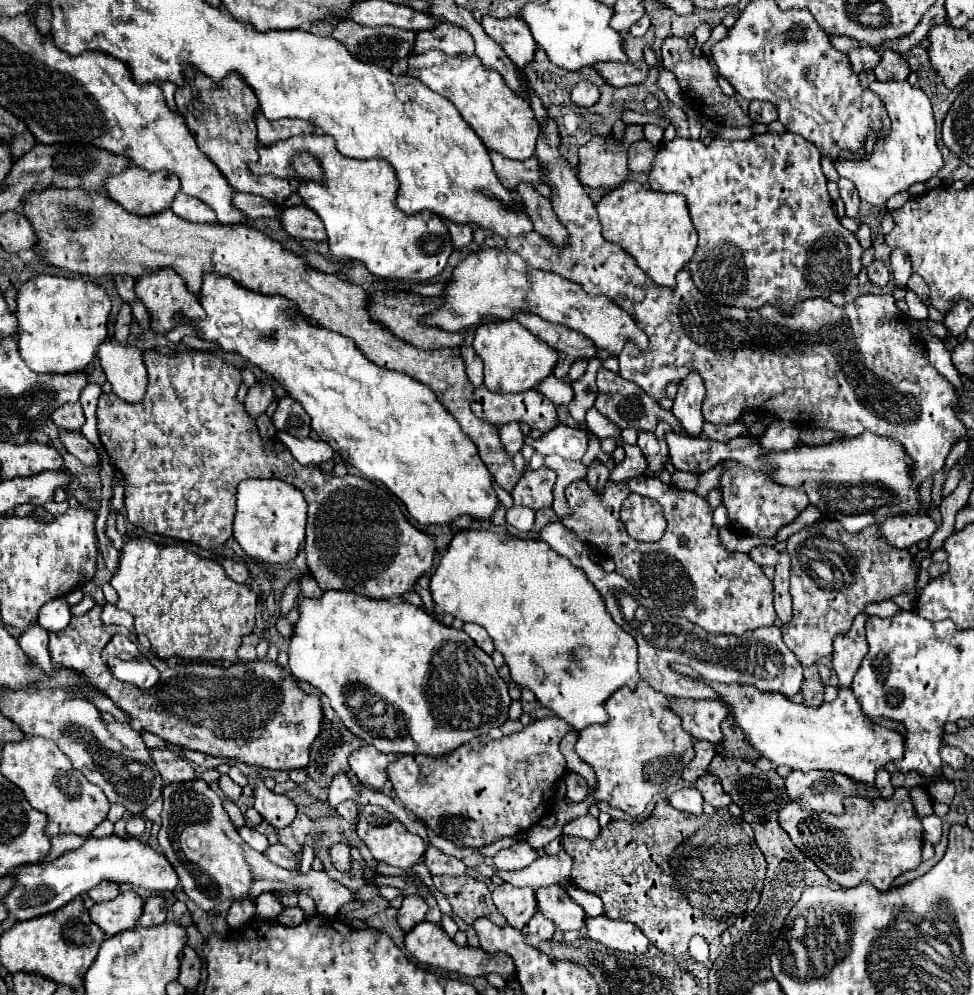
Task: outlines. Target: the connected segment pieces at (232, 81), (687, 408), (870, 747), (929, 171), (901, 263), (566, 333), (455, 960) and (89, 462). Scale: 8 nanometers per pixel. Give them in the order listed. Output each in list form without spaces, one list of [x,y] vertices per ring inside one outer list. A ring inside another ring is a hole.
[[[195,73],[193,81],[183,83],[175,91],[175,103],[177,111],[187,119],[189,129],[193,129],[199,149],[209,155],[209,159],[219,167],[219,171],[227,177],[229,185],[235,191],[245,191],[253,195],[261,195],[265,199],[277,201],[277,205],[283,205],[283,201],[297,189],[297,181],[293,179],[281,179],[275,175],[255,175],[249,171],[247,163],[257,161],[257,129],[255,129],[255,109],[259,107],[255,91],[245,83],[245,79],[239,73],[225,75],[219,83],[209,79],[203,73]],[[193,87],[197,89],[197,97],[193,95]]]
[[[689,371],[689,375],[681,381],[673,413],[687,431],[689,437],[699,437],[703,427],[703,415],[701,415],[701,403],[705,397],[705,385],[703,379],[697,375],[697,371]]]
[[[711,683],[711,687],[719,693],[727,715],[735,719],[753,749],[775,765],[787,765],[805,773],[825,769],[845,773],[855,781],[873,783],[877,769],[903,757],[903,737],[897,731],[869,721],[851,689],[839,689],[837,699],[831,703],[809,707],[793,703],[781,693],[763,693],[751,685]]]
[[[873,81],[869,89],[879,95],[887,109],[891,119],[891,133],[881,143],[877,143],[869,161],[839,159],[835,161],[835,169],[841,177],[847,177],[855,183],[863,201],[885,207],[887,199],[891,199],[895,193],[907,191],[913,183],[929,181],[931,177],[935,177],[943,169],[943,159],[935,141],[937,137],[931,103],[919,87],[911,87],[907,81]]]
[[[893,249],[889,263],[891,263],[891,275],[893,275],[893,279],[897,281],[897,285],[899,285],[901,289],[905,289],[907,279],[909,279],[911,273],[913,273],[913,271],[911,271],[909,257],[905,255],[905,251],[897,251],[897,249]]]
[[[515,313],[511,319],[517,319],[517,323],[521,323],[525,329],[529,329],[533,335],[537,335],[541,341],[549,343],[557,351],[559,363],[553,371],[553,375],[557,379],[567,375],[567,371],[575,359],[579,359],[579,357],[589,359],[589,357],[597,355],[595,345],[585,335],[581,335],[569,327],[545,321],[533,313]]]
[[[421,921],[411,931],[407,931],[403,943],[405,943],[405,949],[419,963],[425,963],[425,965],[431,965],[431,967],[439,967],[439,969],[447,969],[447,971],[457,971],[457,973],[469,975],[469,977],[487,977],[489,973],[497,973],[503,979],[513,979],[513,975],[515,975],[513,959],[507,953],[495,953],[495,955],[491,955],[487,959],[487,953],[483,949],[455,945],[453,939],[441,927],[429,923],[429,921]]]
[[[59,431],[59,439],[67,447],[67,451],[71,455],[75,455],[87,467],[99,465],[99,455],[97,455],[95,447],[79,431]]]

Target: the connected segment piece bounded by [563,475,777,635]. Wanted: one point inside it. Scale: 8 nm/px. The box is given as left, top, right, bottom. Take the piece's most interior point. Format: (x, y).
(688, 574)

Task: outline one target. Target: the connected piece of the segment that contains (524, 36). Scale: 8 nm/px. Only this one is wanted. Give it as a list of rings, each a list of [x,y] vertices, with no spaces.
[[[483,15],[481,27],[493,41],[497,41],[503,47],[507,57],[519,69],[523,69],[523,65],[533,59],[535,39],[529,31],[529,25],[523,19],[515,19],[515,17],[495,19],[491,15]]]

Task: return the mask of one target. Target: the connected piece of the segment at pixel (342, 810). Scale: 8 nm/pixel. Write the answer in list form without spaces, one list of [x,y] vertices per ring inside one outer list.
[[[343,801],[343,803],[339,803],[337,805],[337,813],[345,819],[345,821],[349,821],[351,825],[355,825],[355,819],[357,819],[357,805],[353,803],[353,801]]]

